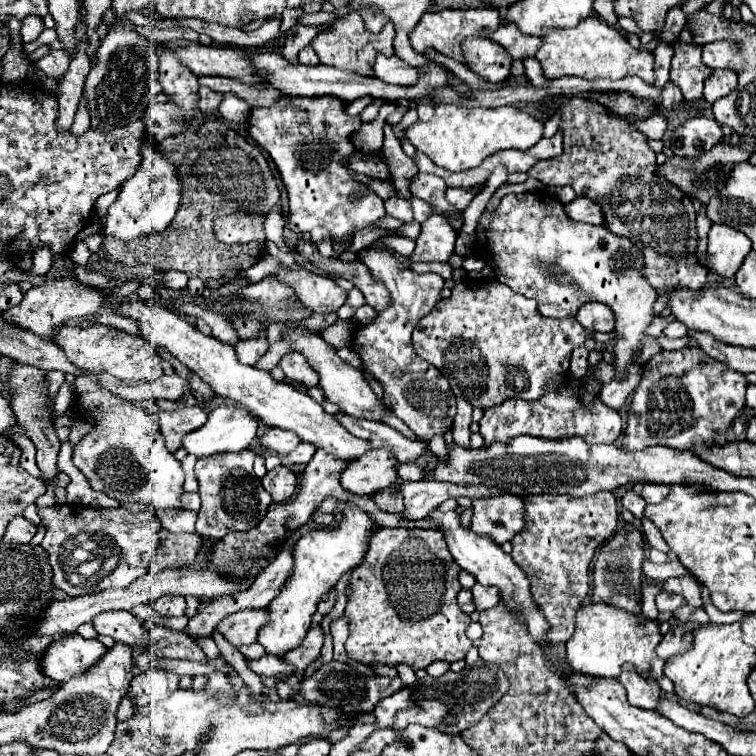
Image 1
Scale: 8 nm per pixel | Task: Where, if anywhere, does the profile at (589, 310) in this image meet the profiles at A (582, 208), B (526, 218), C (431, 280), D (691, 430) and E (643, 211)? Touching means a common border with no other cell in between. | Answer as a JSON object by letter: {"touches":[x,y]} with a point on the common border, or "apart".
{"A":"apart","B":{"touches":[612,311]},"C":"apart","D":"apart","E":"apart"}

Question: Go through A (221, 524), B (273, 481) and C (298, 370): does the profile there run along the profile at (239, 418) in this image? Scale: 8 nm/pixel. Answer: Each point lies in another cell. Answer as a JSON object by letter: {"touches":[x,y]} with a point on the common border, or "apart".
{"A":{"touches":[226,452]},"B":"apart","C":"apart"}

